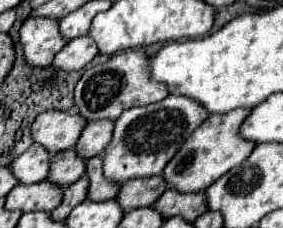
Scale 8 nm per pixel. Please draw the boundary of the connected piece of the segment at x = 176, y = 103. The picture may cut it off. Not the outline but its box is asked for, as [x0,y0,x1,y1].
[103,94,207,184]

